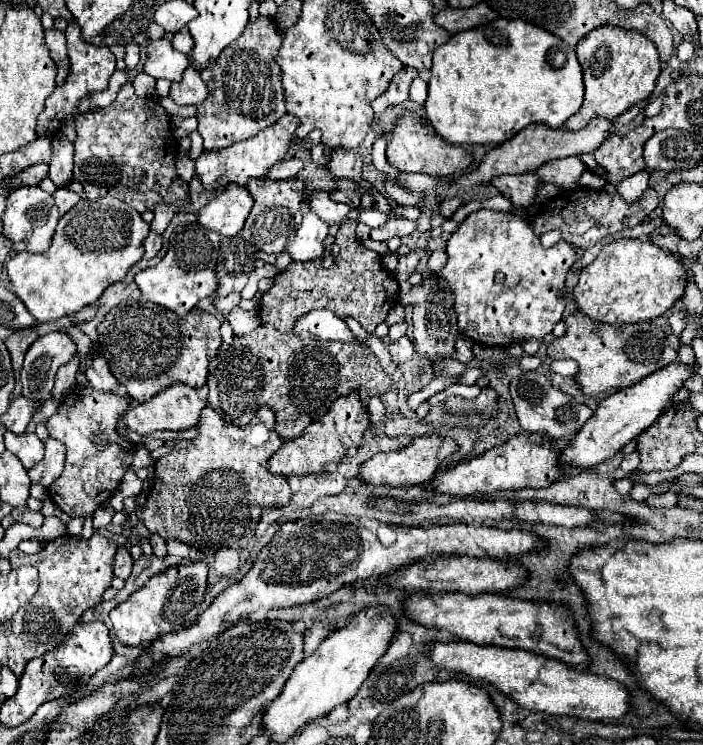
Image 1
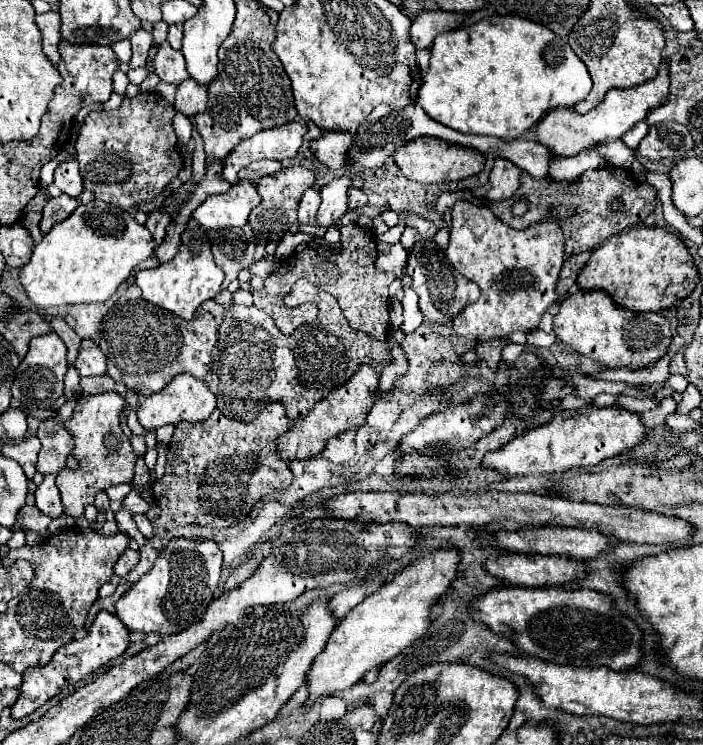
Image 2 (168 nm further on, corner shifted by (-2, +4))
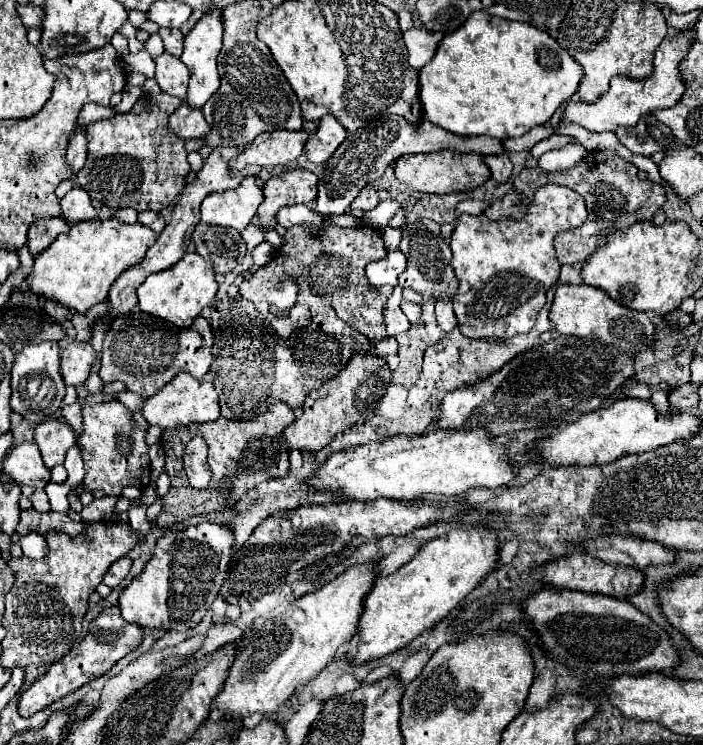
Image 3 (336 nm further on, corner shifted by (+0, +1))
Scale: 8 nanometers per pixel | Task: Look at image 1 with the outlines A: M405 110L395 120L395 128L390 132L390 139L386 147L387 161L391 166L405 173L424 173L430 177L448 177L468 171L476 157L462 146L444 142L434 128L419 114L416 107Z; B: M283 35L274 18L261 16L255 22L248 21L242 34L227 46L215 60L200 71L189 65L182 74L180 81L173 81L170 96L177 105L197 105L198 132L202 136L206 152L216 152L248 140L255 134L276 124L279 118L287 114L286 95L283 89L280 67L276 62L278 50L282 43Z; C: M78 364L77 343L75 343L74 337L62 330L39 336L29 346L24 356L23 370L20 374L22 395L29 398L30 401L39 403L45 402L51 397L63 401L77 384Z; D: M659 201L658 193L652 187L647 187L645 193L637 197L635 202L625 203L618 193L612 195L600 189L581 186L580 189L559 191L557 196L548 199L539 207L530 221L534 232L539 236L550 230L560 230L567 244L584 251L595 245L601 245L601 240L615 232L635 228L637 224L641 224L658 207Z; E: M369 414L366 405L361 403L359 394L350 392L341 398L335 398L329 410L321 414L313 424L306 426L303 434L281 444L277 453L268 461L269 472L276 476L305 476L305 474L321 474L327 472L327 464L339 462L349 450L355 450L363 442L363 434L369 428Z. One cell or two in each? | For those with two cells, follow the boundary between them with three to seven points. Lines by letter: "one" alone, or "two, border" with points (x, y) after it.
A: one
B: two, border (200, 71), (199, 75), (206, 86), (207, 95), (197, 105)
C: two, border (76, 355), (69, 361), (66, 361), (55, 372), (51, 396)
D: one
E: one

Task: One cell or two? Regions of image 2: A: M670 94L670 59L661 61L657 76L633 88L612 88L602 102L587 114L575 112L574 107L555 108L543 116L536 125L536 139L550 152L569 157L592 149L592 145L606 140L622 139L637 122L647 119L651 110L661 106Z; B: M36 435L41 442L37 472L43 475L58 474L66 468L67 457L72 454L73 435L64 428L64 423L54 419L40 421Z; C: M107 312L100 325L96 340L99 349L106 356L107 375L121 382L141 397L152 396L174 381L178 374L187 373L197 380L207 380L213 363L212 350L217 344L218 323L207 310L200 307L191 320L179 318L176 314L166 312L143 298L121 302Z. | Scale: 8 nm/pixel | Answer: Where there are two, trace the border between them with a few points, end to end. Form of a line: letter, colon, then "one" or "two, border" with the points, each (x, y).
A: one
B: one
C: one

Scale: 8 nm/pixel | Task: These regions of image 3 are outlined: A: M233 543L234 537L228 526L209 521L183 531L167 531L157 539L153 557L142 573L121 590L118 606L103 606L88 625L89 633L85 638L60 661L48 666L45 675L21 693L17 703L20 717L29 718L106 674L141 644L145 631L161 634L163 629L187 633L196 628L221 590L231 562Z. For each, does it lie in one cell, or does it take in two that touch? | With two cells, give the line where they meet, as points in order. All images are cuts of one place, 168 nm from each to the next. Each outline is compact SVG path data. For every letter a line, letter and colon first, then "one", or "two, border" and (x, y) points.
A: two, border (118, 606), (120, 614), (127, 621), (136, 624), (144, 631)

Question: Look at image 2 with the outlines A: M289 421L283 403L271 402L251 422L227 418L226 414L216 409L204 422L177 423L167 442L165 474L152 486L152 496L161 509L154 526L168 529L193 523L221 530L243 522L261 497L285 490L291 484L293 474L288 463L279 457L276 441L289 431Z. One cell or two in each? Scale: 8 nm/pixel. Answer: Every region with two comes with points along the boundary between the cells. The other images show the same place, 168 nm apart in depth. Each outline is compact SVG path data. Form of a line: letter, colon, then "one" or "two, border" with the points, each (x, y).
A: one

